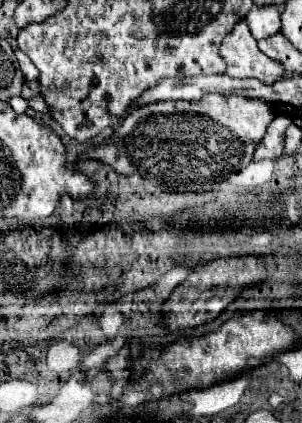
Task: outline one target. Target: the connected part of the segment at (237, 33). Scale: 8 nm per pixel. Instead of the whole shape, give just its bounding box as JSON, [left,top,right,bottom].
[221,20,285,84]

